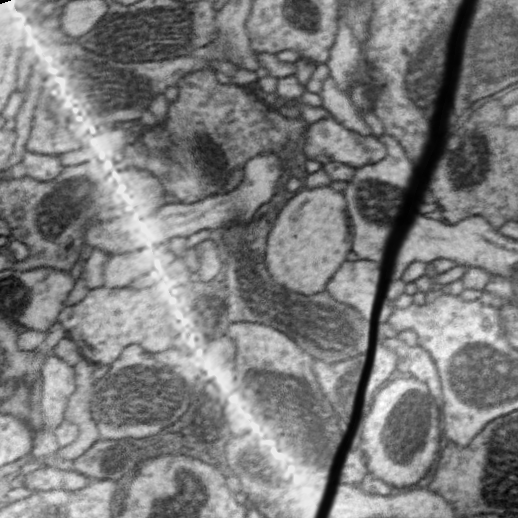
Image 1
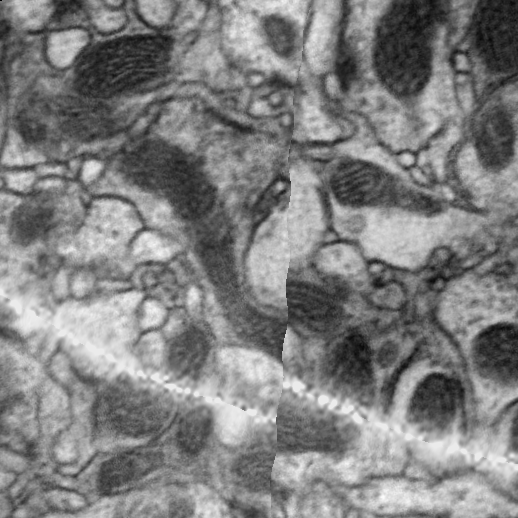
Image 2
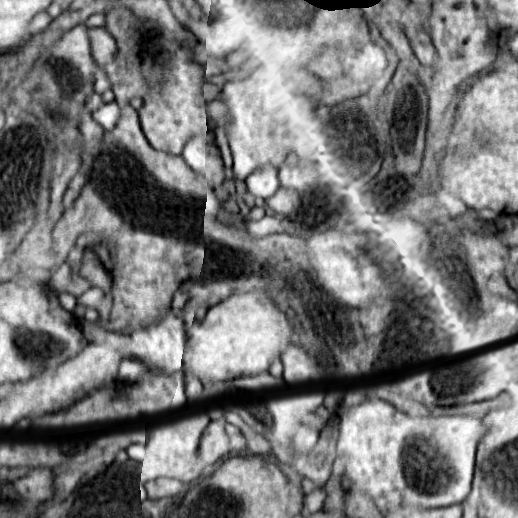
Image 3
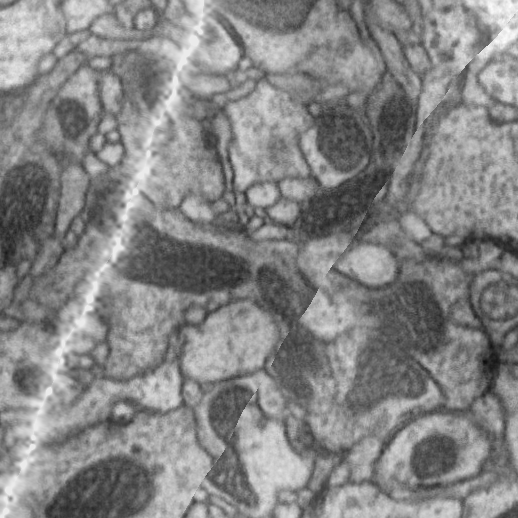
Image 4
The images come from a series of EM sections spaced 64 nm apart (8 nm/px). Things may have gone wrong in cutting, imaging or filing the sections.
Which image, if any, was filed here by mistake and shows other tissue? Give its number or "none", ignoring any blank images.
none

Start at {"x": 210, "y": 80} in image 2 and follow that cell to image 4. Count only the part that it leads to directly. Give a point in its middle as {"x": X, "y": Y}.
{"x": 48, "y": 253}

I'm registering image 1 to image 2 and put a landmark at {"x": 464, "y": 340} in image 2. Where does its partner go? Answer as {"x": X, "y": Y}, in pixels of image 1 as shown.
{"x": 444, "y": 356}

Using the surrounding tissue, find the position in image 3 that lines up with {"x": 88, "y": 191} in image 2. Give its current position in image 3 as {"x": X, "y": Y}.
{"x": 128, "y": 107}

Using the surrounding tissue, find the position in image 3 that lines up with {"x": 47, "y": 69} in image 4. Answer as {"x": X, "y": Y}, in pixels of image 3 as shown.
{"x": 42, "y": 28}

